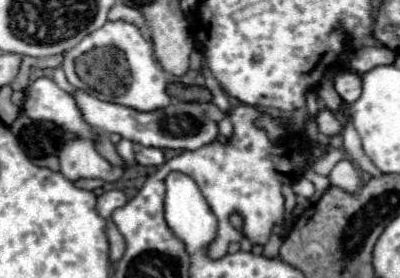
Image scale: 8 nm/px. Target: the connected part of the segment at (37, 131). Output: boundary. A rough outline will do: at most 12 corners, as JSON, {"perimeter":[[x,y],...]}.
{"perimeter":[[51,121],[19,131],[25,153],[39,165],[75,135]]}

